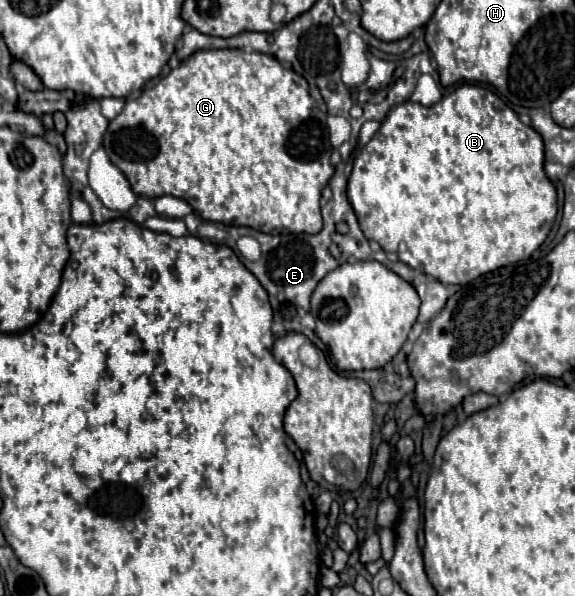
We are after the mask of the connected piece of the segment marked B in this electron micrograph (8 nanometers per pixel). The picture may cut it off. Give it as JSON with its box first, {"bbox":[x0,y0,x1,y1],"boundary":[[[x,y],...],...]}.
{"bbox":[347,83,557,285],"boundary":[[[465,83],[431,107],[423,107],[419,103],[405,101],[405,103],[393,107],[393,111],[389,111],[389,115],[383,119],[383,123],[379,127],[379,133],[379,139],[373,137],[367,145],[363,145],[359,149],[359,153],[353,161],[353,171],[351,171],[349,185],[347,185],[347,197],[359,219],[359,225],[361,225],[361,231],[365,233],[365,237],[369,241],[377,241],[385,253],[397,253],[399,261],[407,263],[411,269],[421,269],[423,273],[433,275],[437,281],[441,281],[445,285],[465,285],[473,279],[477,279],[479,275],[485,275],[499,267],[507,267],[517,261],[529,259],[533,255],[533,251],[539,249],[539,245],[547,239],[549,229],[557,215],[557,193],[555,193],[553,183],[549,181],[549,177],[543,171],[543,163],[545,163],[543,139],[541,139],[541,135],[537,135],[537,131],[533,131],[533,127],[523,125],[519,121],[519,117],[515,115],[515,111],[509,109],[491,89]]]}

